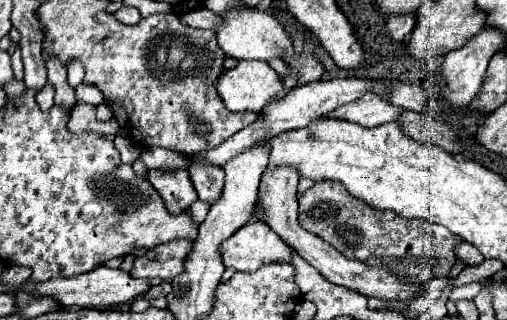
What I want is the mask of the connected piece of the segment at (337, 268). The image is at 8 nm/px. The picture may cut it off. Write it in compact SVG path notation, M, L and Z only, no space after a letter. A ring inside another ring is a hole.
M273 169L265 171L259 185L259 207L263 209L261 221L267 223L285 243L289 243L305 261L309 261L327 281L341 285L345 289L353 289L361 293L363 297L377 297L385 301L401 301L409 303L415 297L421 297L425 293L425 283L411 283L407 279L397 277L387 267L369 267L361 261L351 261L345 255L341 255L333 245L321 241L313 233L305 231L297 221L297 171L295 169Z

